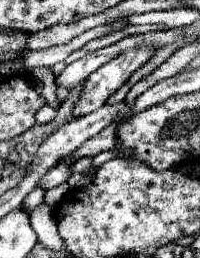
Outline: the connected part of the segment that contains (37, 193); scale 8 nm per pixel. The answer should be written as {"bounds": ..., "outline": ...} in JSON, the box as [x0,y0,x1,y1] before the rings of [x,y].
{"bounds":[22,188,44,212],"outline":[[[34,188],[26,198],[24,198],[24,202],[22,202],[22,208],[26,210],[26,212],[32,212],[38,204],[42,204],[42,200],[44,200],[44,190],[38,190],[38,188]]]}

